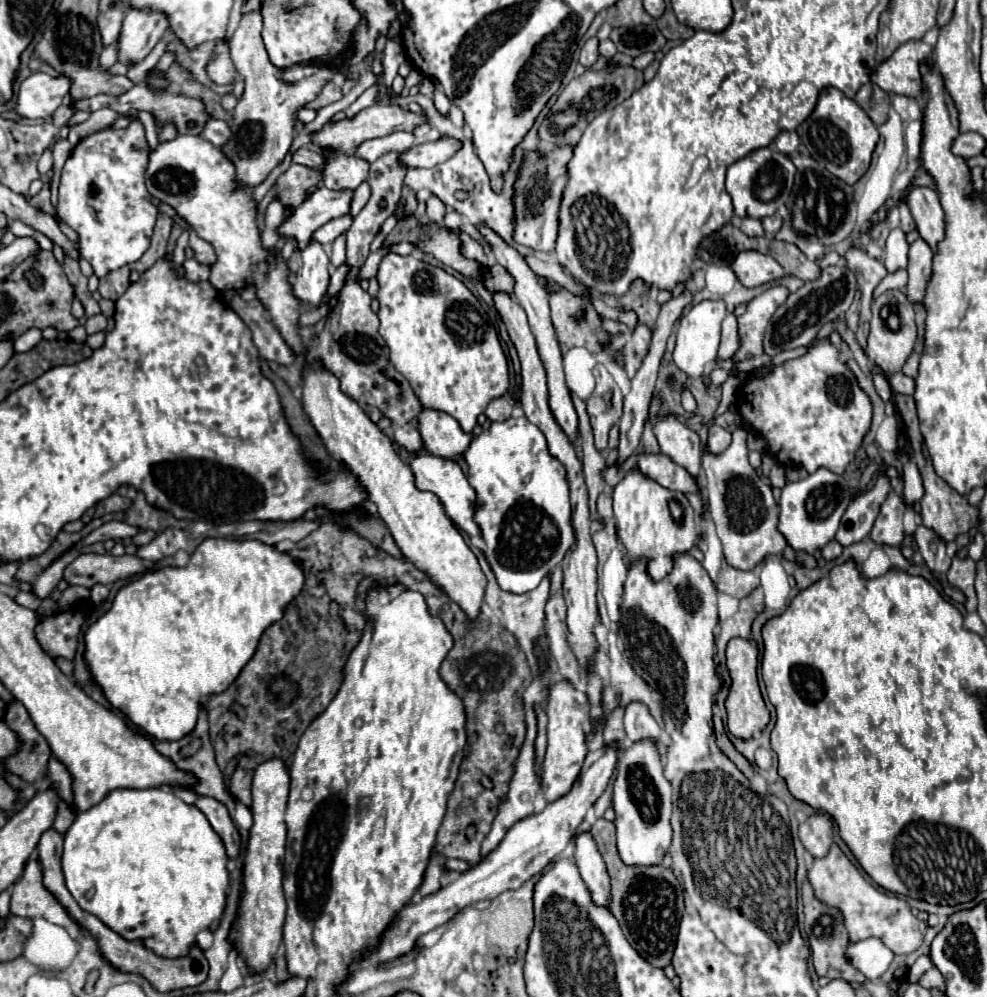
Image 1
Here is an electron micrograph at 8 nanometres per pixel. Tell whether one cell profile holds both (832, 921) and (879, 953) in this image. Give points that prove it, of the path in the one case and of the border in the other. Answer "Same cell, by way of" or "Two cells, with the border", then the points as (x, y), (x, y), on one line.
Two cells, with the border (853, 942), (845, 952), (846, 957), (849, 959), (849, 962), (856, 969), (859, 969), (867, 977), (867, 980)

